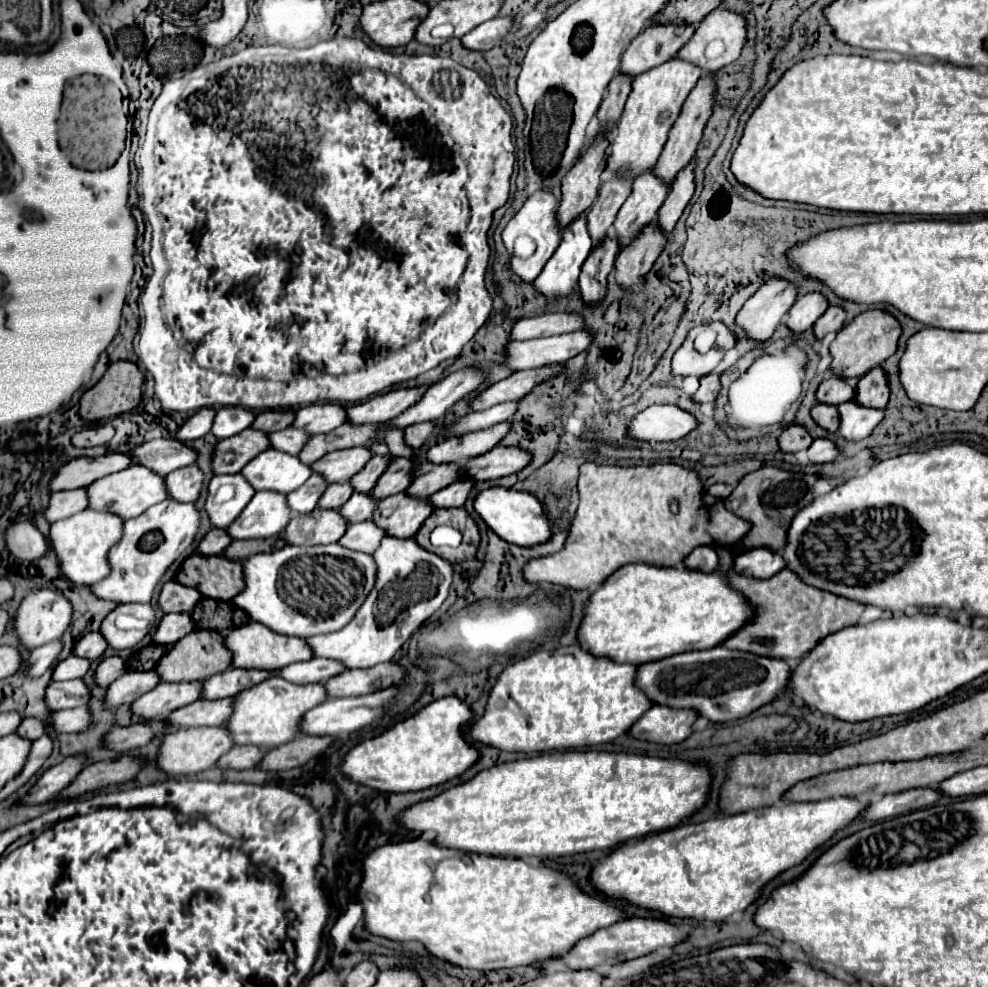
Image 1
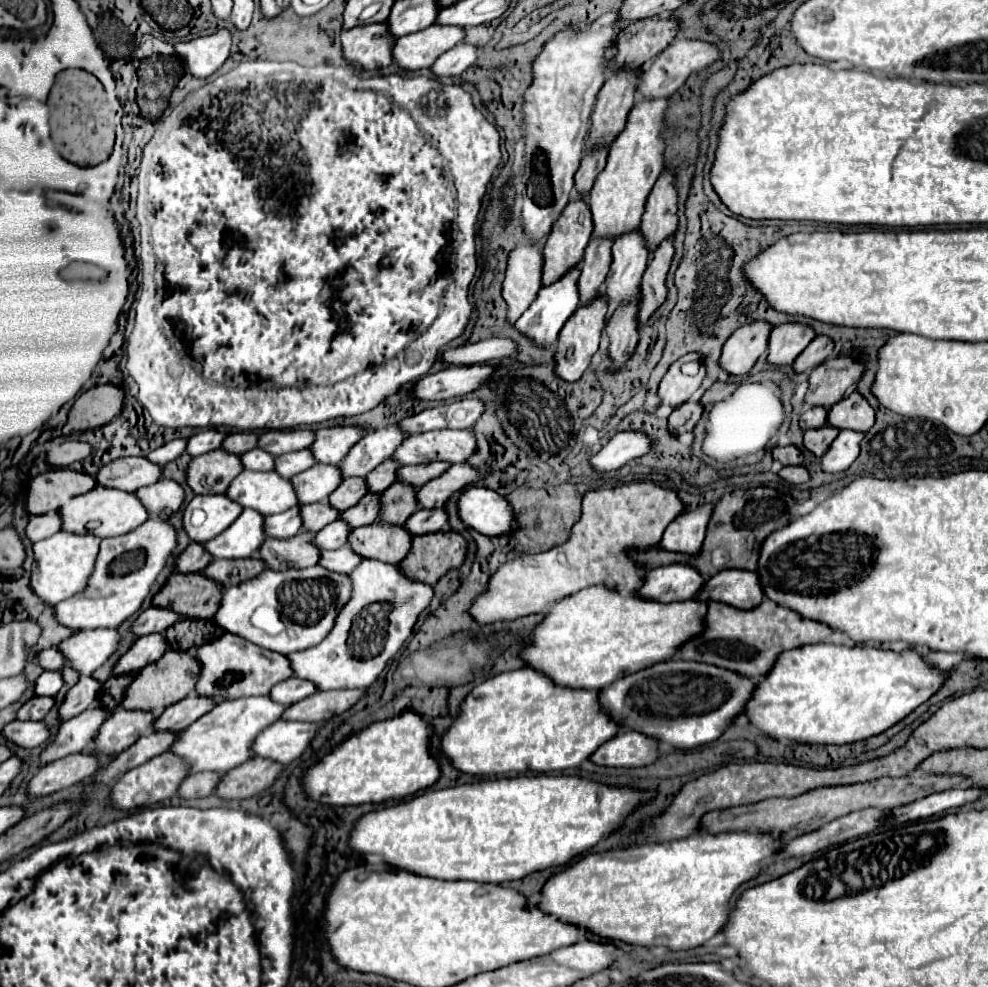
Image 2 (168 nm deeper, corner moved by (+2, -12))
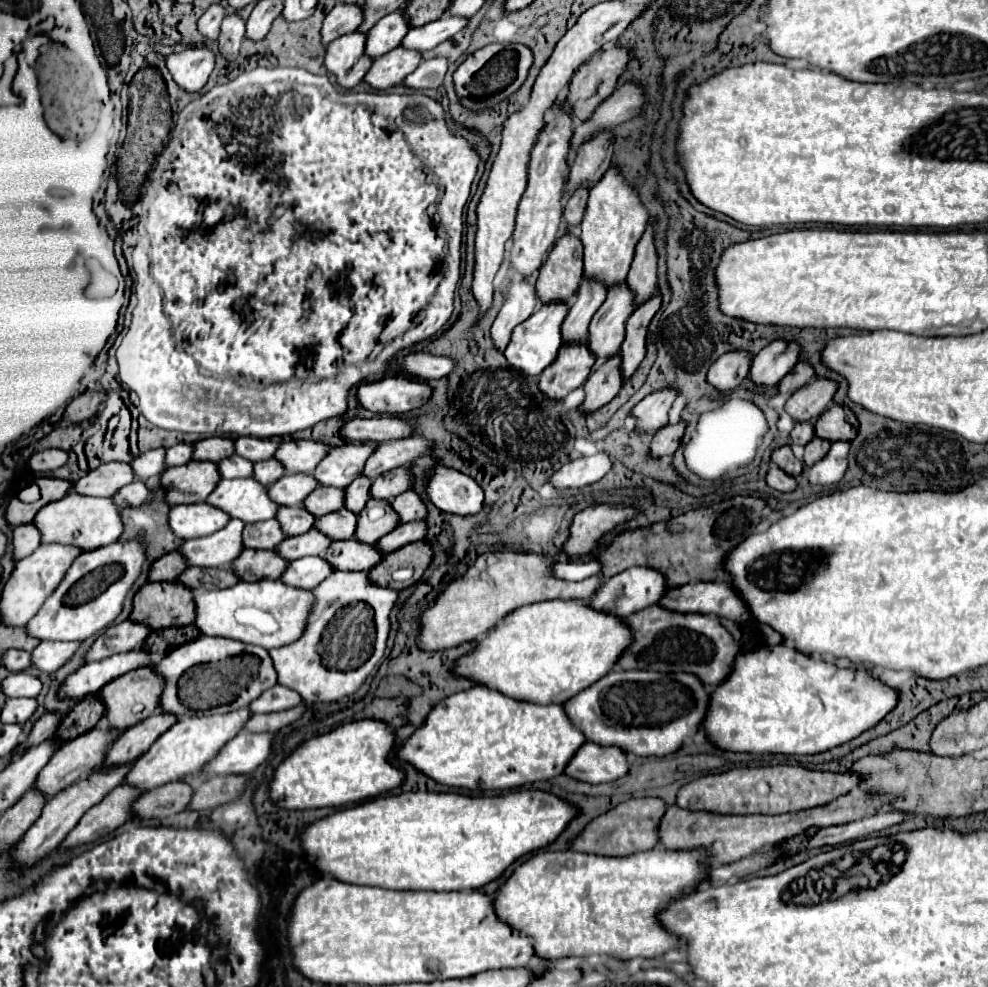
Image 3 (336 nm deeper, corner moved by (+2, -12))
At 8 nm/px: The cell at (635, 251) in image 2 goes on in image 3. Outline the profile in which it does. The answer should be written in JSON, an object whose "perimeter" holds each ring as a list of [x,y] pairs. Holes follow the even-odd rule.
{"perimeter":[[[620,287],[620,291],[608,291],[604,305],[592,317],[588,331],[588,349],[596,357],[594,367],[600,367],[606,359],[620,353],[620,345],[624,341],[624,325],[630,313],[632,299],[628,299],[628,287]]]}

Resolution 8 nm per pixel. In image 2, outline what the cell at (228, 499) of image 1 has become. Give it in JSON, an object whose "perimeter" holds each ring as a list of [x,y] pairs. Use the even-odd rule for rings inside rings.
{"perimeter":[[[196,495],[184,511],[184,527],[192,541],[206,543],[228,529],[240,513],[242,505],[228,495]]]}

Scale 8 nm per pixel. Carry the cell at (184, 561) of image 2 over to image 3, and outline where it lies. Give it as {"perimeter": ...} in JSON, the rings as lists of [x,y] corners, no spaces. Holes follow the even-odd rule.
{"perimeter":[[[170,551],[168,555],[162,555],[160,559],[156,559],[150,565],[148,583],[174,581],[180,575],[180,571],[184,571],[184,569],[186,569],[186,563],[184,563],[182,555],[178,555],[178,551]]]}

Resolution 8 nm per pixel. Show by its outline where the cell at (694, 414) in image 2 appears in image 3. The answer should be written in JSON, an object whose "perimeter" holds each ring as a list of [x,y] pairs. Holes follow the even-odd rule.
{"perimeter":[[[682,421],[676,423],[676,425],[672,425],[672,427],[662,427],[662,429],[654,435],[654,439],[652,439],[652,443],[650,443],[648,455],[654,457],[654,459],[666,457],[666,455],[674,455],[674,451],[680,447],[680,439],[682,439],[682,435],[684,435],[684,427],[686,427],[686,425],[684,425]]]}

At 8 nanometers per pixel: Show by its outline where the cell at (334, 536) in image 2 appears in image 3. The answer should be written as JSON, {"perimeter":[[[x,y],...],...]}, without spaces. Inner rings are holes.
{"perimeter":[[[312,529],[312,531],[306,531],[302,535],[296,535],[296,537],[286,537],[284,541],[280,541],[274,551],[282,557],[282,559],[300,559],[300,557],[306,557],[306,555],[318,555],[318,557],[324,557],[324,551],[328,549],[332,541],[326,537],[326,535],[320,535],[320,531]]]}

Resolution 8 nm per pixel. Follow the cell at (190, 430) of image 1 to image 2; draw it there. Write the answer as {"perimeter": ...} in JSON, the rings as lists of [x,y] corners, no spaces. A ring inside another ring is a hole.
{"perimeter":[[[174,439],[174,441],[168,441],[166,445],[154,449],[148,459],[152,459],[154,463],[160,463],[160,465],[166,465],[174,459],[178,459],[184,451],[186,451],[186,445],[188,445],[188,439]]]}

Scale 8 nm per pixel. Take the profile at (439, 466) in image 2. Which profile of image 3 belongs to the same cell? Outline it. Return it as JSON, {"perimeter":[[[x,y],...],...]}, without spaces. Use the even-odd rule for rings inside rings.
{"perimeter":[[[398,467],[398,469],[386,471],[384,475],[380,475],[380,477],[376,477],[372,481],[370,497],[372,499],[392,501],[396,495],[408,491],[410,489],[410,483],[412,483],[412,475],[408,473],[406,467]]]}

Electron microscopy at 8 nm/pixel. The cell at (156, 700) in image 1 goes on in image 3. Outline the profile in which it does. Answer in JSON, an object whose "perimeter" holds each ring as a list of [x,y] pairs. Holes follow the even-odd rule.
{"perimeter":[[[98,725],[92,731],[88,731],[88,735],[80,735],[80,739],[74,739],[72,743],[64,743],[64,747],[60,747],[52,755],[48,765],[38,773],[34,789],[40,791],[46,799],[52,799],[54,795],[64,791],[66,787],[80,781],[80,777],[88,777],[88,771],[92,771],[100,765],[100,759],[104,759],[104,751],[108,751],[108,747],[116,739],[116,735],[118,735],[116,731],[104,731],[104,727]]]}

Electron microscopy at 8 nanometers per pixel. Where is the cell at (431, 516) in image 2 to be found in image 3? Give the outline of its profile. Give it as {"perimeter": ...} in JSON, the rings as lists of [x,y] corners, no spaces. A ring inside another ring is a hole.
{"perimeter":[[[416,521],[416,523],[402,523],[402,525],[396,525],[388,535],[380,537],[378,543],[376,543],[376,549],[382,553],[382,555],[388,555],[408,543],[414,543],[414,541],[422,541],[424,539],[424,521]]]}

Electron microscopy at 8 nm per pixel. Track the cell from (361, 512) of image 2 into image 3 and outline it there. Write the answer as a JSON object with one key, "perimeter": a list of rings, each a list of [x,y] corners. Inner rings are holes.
{"perimeter":[[[344,509],[328,513],[320,519],[316,519],[314,529],[328,535],[332,541],[352,539],[354,531],[356,531],[356,515],[352,515],[352,511],[344,511]]]}

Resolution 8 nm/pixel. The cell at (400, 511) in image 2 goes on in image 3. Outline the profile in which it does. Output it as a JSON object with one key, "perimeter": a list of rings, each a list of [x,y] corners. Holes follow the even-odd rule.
{"perimeter":[[[370,499],[364,507],[364,511],[360,511],[358,521],[356,521],[356,541],[372,545],[376,543],[376,539],[380,539],[382,535],[386,535],[388,531],[392,531],[392,527],[398,525],[396,513],[392,511],[388,501],[378,501],[378,499]]]}

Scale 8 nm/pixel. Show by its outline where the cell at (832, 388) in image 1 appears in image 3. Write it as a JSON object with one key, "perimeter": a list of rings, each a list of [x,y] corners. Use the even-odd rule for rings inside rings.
{"perimeter":[[[796,423],[794,429],[790,431],[790,439],[792,439],[792,445],[804,447],[806,443],[810,443],[810,441],[814,439],[814,435],[812,435],[812,425],[810,425],[810,423]]]}

